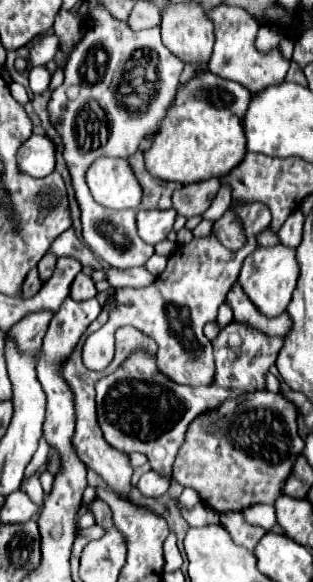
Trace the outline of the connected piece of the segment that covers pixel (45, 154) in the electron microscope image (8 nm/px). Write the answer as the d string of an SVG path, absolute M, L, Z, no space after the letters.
M31 136L17 152L19 172L31 178L45 178L55 168L55 146L47 136Z

